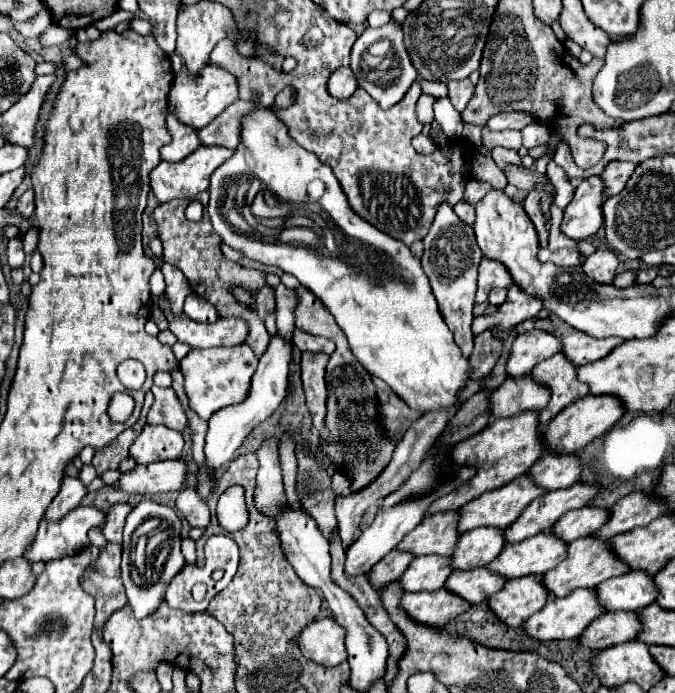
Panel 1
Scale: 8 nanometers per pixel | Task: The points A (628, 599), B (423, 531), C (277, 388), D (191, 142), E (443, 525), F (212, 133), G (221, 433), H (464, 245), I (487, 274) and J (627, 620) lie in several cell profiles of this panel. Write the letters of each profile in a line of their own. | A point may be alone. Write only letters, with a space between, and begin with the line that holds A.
A
B E
C G
D
F
H
I
J

